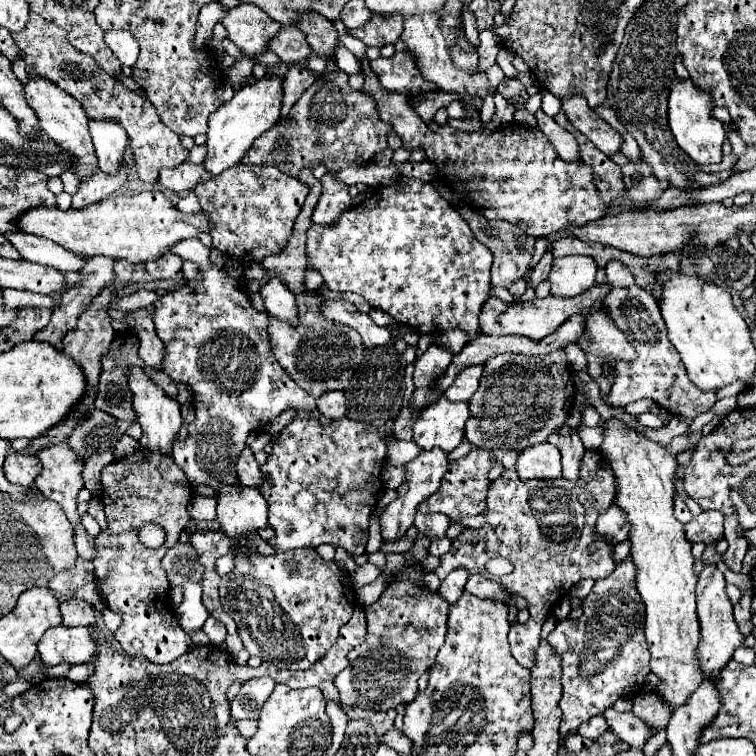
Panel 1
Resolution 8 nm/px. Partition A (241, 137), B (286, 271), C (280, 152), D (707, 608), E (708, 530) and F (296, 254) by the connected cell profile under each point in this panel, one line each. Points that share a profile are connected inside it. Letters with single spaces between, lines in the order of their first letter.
A
B F
C
D
E

